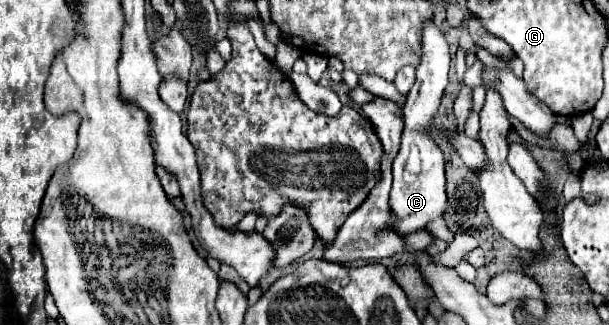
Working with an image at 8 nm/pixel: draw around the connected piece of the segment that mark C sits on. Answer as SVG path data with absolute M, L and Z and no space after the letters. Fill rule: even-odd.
M427 21L423 27L421 41L421 65L417 67L417 81L407 95L407 103L403 107L405 113L405 131L401 137L401 149L393 161L393 187L389 195L389 211L395 215L395 223L391 225L395 233L409 235L423 229L429 221L443 217L447 207L446 177L444 156L441 149L429 135L433 113L437 111L443 91L447 87L451 55L449 43L443 33L435 27L433 21ZM427 177L437 177L437 183Z

